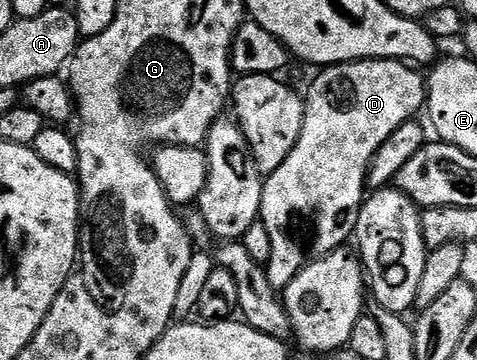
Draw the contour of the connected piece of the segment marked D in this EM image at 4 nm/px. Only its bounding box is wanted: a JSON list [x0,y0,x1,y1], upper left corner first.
[259,61,427,291]

